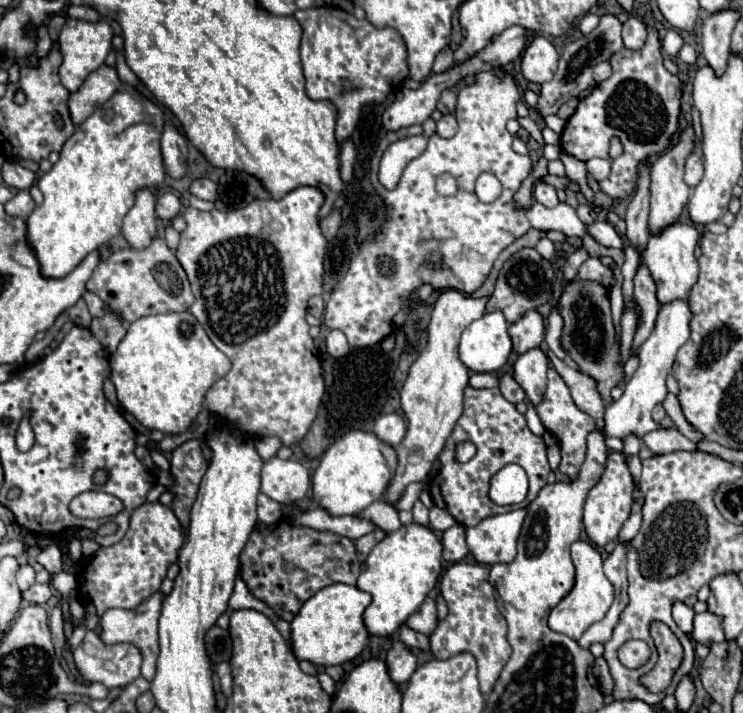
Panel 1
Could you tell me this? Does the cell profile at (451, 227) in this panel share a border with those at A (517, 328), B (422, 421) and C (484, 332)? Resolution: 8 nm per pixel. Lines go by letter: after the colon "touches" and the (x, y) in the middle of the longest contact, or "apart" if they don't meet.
A: apart
B: touches (456, 289)
C: apart

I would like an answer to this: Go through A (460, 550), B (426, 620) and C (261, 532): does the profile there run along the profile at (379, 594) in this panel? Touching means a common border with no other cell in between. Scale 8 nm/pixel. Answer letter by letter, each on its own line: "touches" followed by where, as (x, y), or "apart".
A: touches (442, 549)
B: touches (417, 609)
C: touches (359, 572)

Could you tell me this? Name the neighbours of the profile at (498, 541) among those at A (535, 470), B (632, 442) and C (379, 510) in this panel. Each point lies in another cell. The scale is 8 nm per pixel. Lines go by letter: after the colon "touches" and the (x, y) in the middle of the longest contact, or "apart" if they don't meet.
A: touches (492, 515)
B: apart
C: apart

